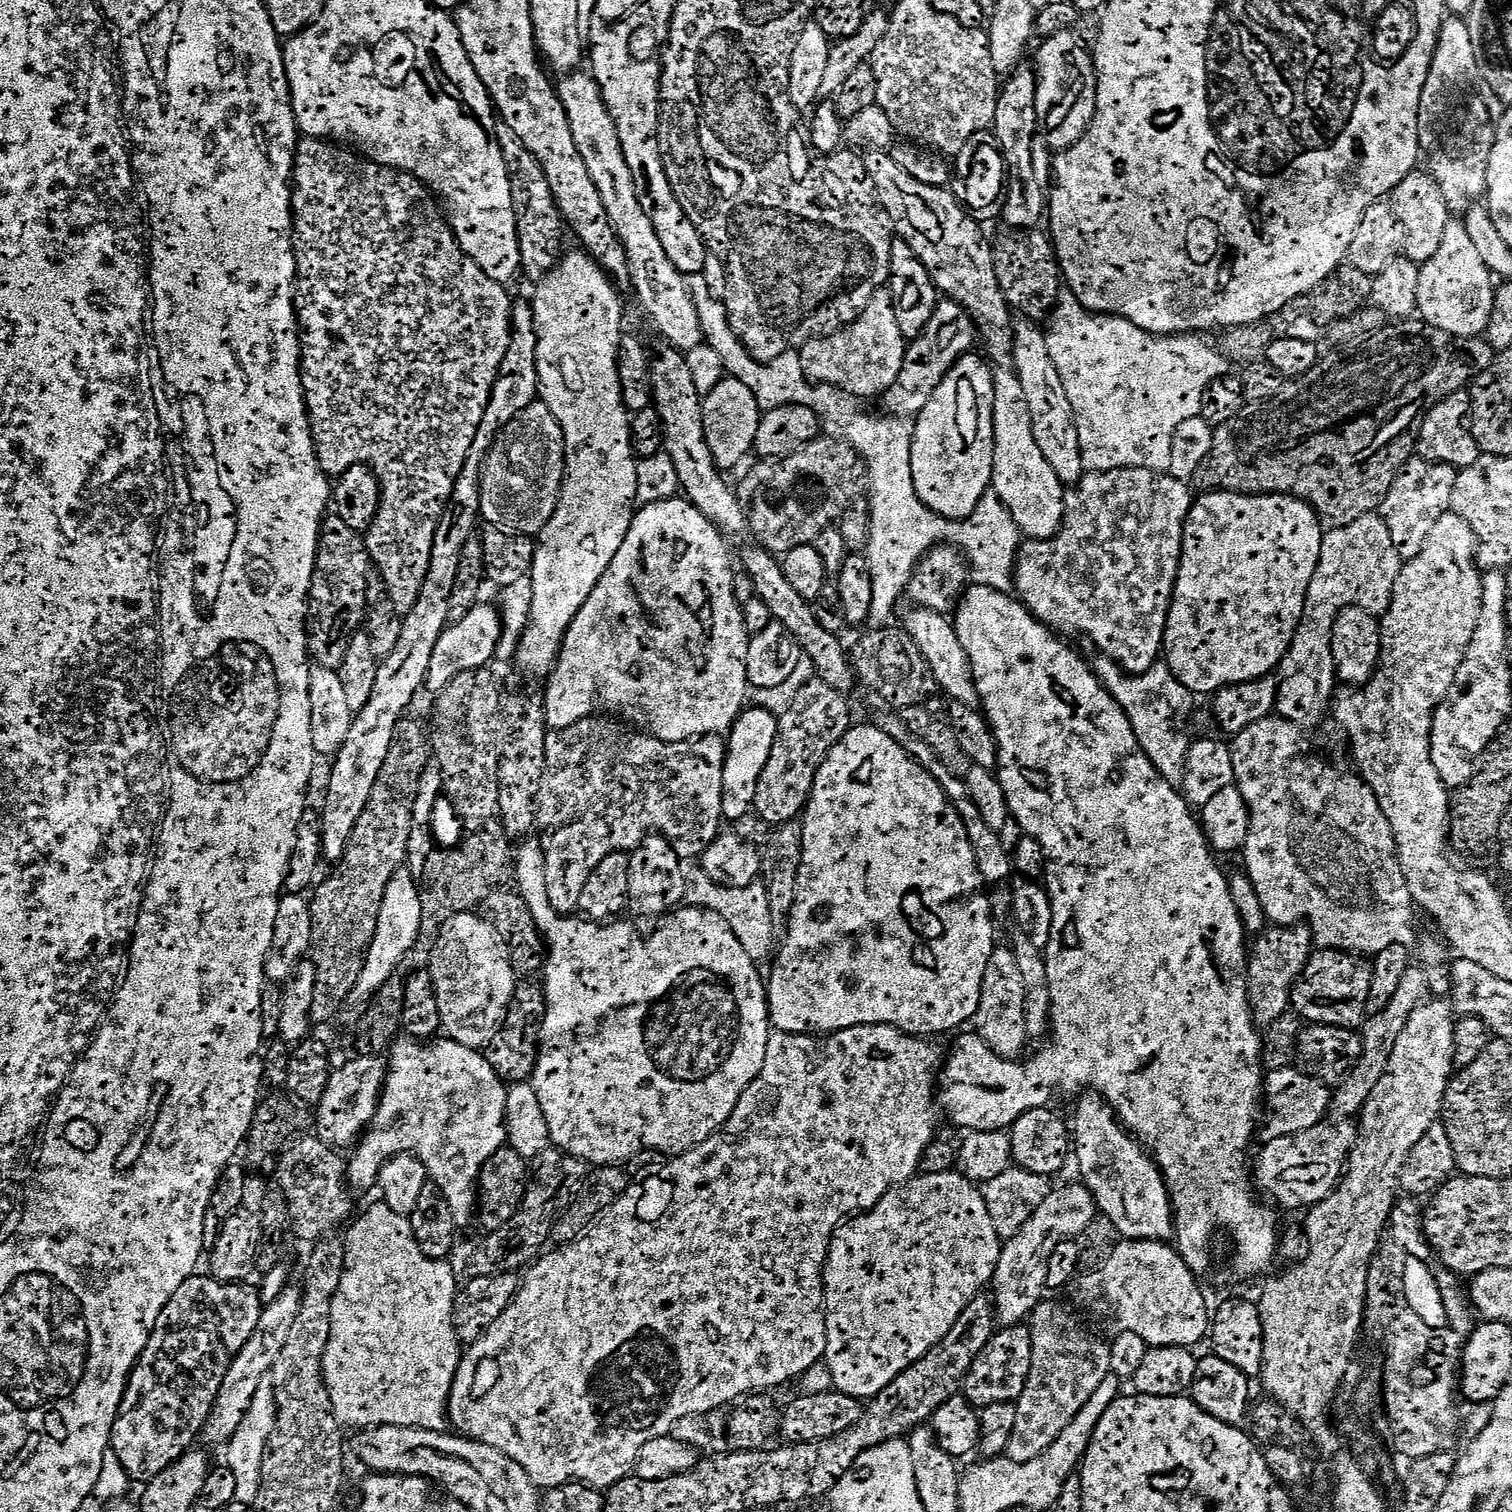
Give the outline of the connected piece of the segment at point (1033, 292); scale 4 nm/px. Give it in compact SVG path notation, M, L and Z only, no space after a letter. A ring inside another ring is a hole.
M1004 230L994 240L994 255L998 286L1008 303L1017 313L1025 312L1030 319L1044 322L1049 319L1062 295L1062 273L1051 235L1047 231L1040 231Z

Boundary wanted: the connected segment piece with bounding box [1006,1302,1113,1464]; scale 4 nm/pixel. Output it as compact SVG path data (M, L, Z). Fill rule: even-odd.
M1048 1303L1039 1304L1030 1317L1032 1361L1026 1386L1019 1400L1015 1401L1017 1421L1014 1422L1006 1453L1007 1459L1019 1464L1041 1456L1058 1434L1074 1422L1078 1410L1090 1402L1090 1394L1094 1394L1094 1390L1098 1390L1113 1371L1112 1352L1099 1340L1101 1337L1091 1336L1087 1332L1089 1329L1062 1305Z

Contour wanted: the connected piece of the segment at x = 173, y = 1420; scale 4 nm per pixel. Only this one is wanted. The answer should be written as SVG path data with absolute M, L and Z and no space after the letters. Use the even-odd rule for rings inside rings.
M180 1404L180 1408L172 1408L172 1416L168 1416L168 1412L148 1412L148 1408L144 1408L144 1412L128 1412L128 1416L117 1416L112 1427L110 1452L118 1458L133 1481L149 1482L190 1452L193 1447L191 1444L203 1433L204 1423L211 1412L208 1404L204 1404L204 1408L200 1408L200 1404L188 1404L188 1408L184 1408L184 1404Z

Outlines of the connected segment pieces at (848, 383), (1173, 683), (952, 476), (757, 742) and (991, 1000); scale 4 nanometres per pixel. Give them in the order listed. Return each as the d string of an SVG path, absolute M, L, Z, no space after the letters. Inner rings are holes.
M876 292L864 313L853 324L830 336L806 342L798 349L799 356L801 370L809 376L809 381L817 385L832 385L859 398L879 397L887 392L906 363L906 339L895 318L891 292Z
M1093 655L1090 667L1107 692L1120 704L1120 709L1128 716L1130 726L1138 738L1140 748L1150 758L1150 762L1160 772L1167 784L1178 786L1184 780L1184 763L1188 757L1189 737L1184 737L1176 729L1176 724L1184 720L1188 712L1190 693L1172 676L1167 663L1157 662L1153 668L1140 676L1124 671L1109 656Z
M969 354L960 357L948 371L944 381L934 390L930 402L915 417L916 429L910 443L910 466L914 478L914 490L918 498L932 512L947 520L965 520L978 506L978 502L992 487L992 463L994 462L994 398L997 381L992 381L993 369L983 355Z
M752 706L741 711L739 718L729 729L723 768L722 810L725 821L736 822L753 811L756 786L770 758L778 721L777 715Z
M998 946L992 951L990 962L986 962L986 978L982 982L980 1005L976 1011L975 1023L980 1024L980 1037L988 1049L1005 1058L1019 1057L1028 1040L1023 1014L1022 978L1025 969L1020 969L1016 956L1010 949Z

